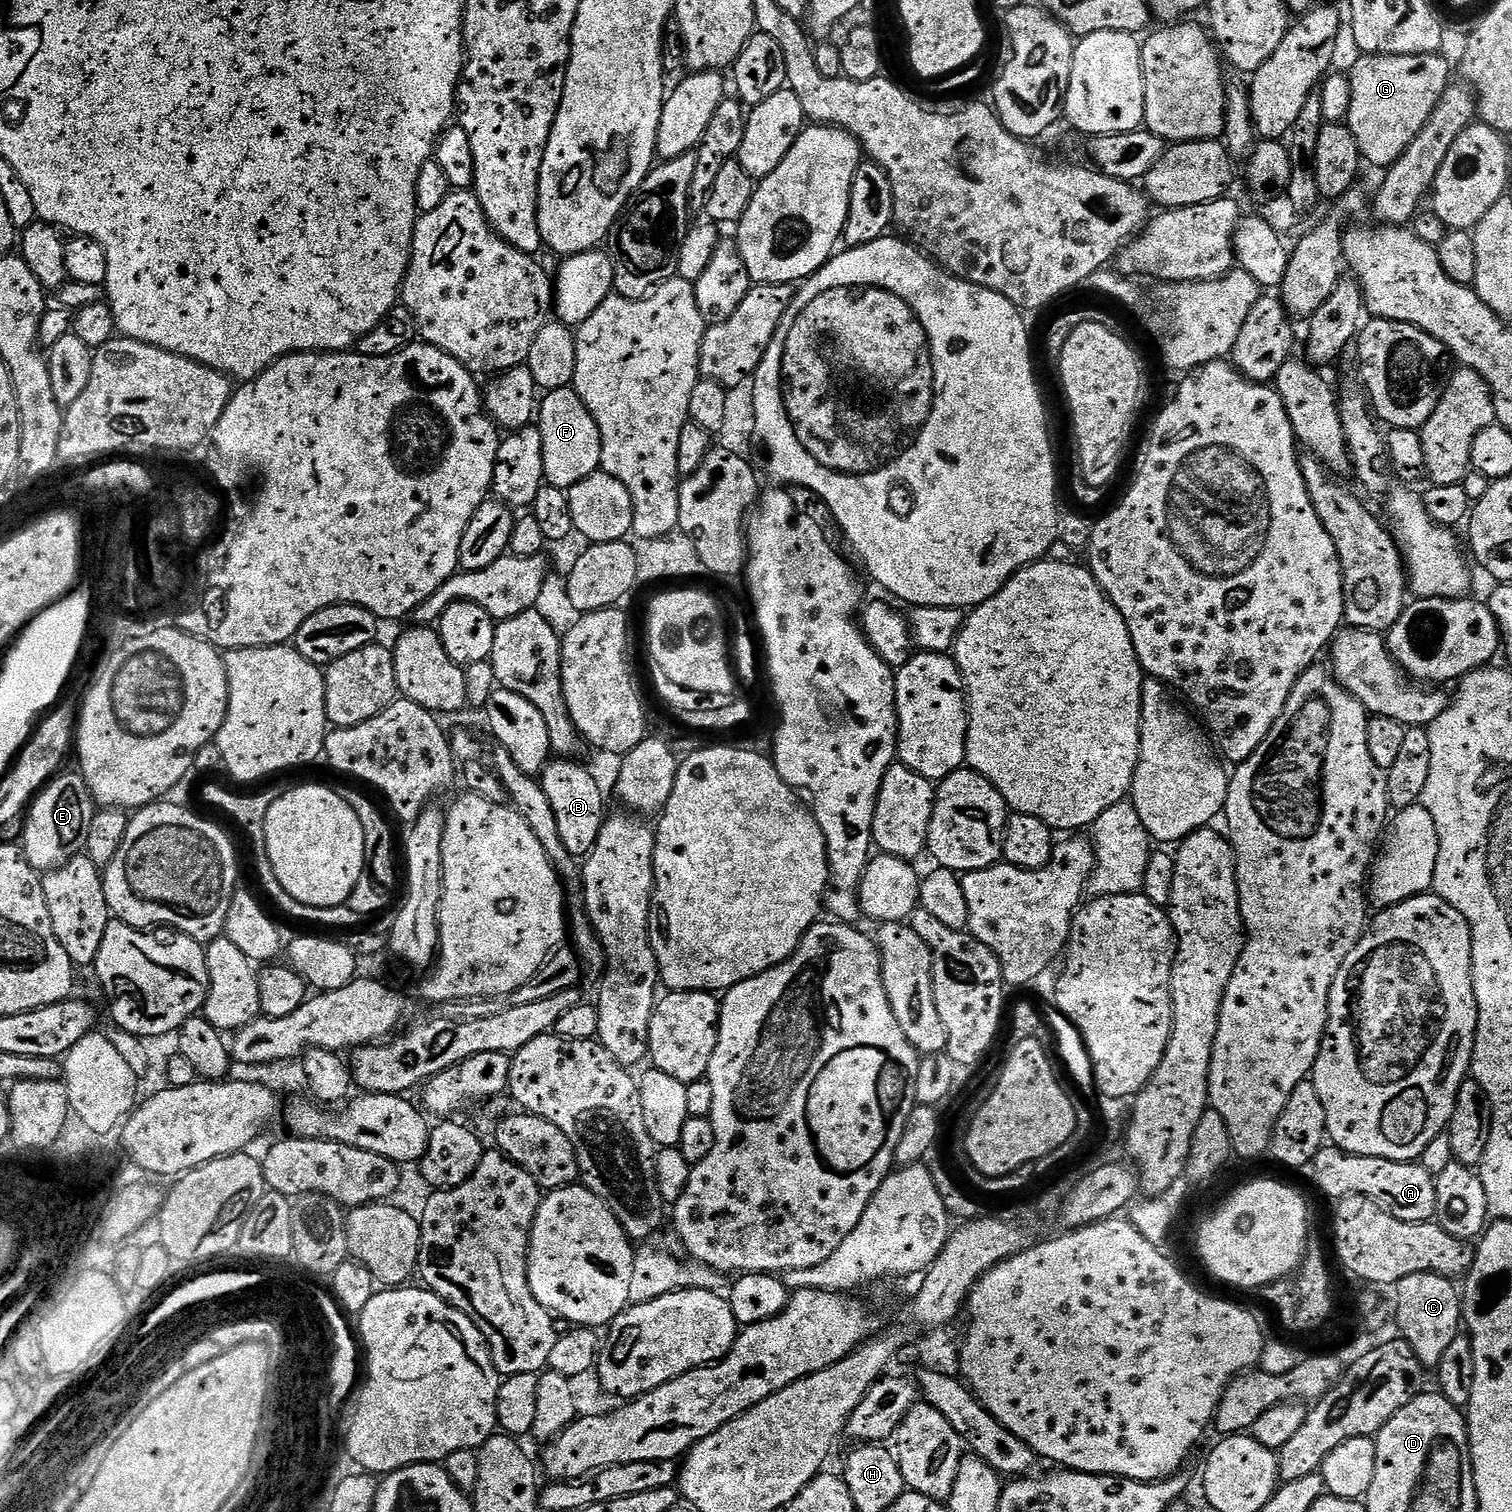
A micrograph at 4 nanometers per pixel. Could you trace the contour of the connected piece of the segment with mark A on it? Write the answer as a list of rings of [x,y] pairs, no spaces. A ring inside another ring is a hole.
[[[1325,1146],[1312,1160],[1311,1172],[1321,1194],[1329,1196],[1332,1202],[1339,1202],[1346,1196],[1361,1196],[1370,1198],[1370,1202],[1402,1222],[1432,1222],[1436,1219],[1436,1178],[1419,1162],[1350,1154],[1335,1146]]]

